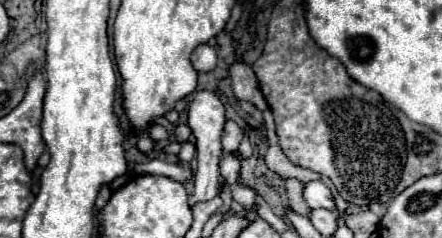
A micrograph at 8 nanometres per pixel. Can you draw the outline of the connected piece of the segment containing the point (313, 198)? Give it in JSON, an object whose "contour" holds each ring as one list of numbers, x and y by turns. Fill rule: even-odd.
{"contour":[[317,180,317,184,305,184,305,188,303,188,303,200,307,202,309,208,335,210,335,202,333,202,331,190,321,180]]}

